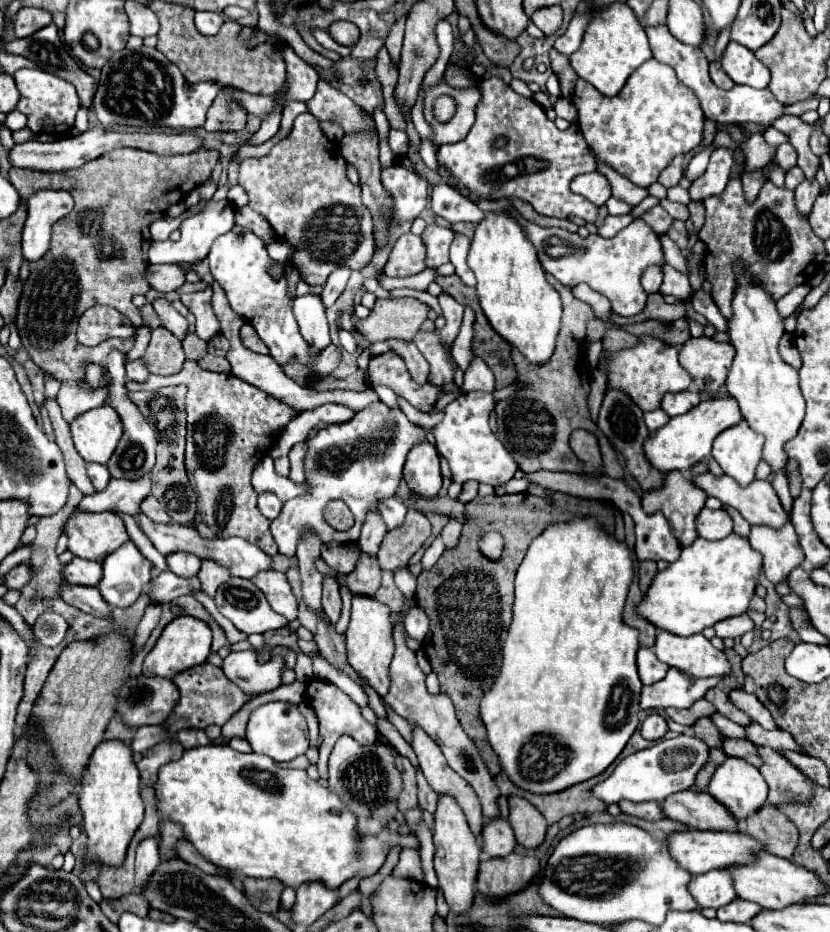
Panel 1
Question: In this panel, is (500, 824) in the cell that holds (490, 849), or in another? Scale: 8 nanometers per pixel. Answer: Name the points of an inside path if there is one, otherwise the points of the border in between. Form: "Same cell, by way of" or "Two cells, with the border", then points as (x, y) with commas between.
Same cell, by way of (493, 837)

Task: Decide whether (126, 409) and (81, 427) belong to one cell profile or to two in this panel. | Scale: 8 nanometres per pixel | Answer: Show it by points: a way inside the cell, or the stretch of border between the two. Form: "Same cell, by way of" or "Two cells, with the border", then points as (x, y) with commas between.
Two cells, with the border (106, 465), (113, 456), (119, 444), (119, 439), (121, 439), (123, 434), (122, 423), (116, 411), (109, 404)

